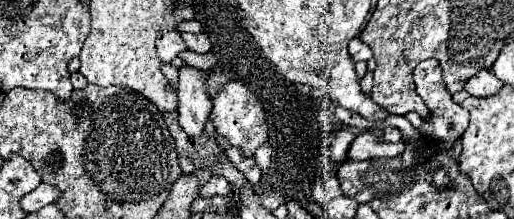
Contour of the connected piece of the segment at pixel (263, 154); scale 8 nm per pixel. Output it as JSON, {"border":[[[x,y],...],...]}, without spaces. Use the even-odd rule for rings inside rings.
{"border":[[[269,140],[263,142],[263,144],[257,148],[257,152],[255,152],[253,158],[257,160],[259,168],[265,172],[265,170],[269,168],[269,162],[271,162],[271,142],[269,142]]]}

